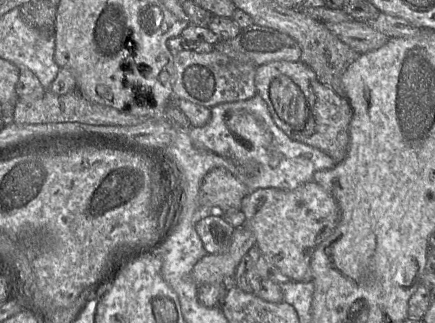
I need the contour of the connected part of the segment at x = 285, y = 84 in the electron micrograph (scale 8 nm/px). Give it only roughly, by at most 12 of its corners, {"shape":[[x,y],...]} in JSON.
{"shape":[[303,62],[257,66],[257,93],[292,140],[335,162],[353,111]]}

